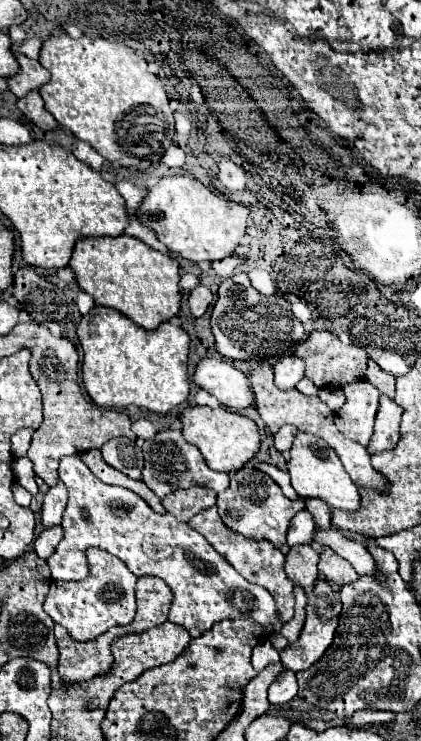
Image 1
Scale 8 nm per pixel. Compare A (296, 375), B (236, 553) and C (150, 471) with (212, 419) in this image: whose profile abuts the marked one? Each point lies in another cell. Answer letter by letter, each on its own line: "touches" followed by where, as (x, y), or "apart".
A: apart
B: apart
C: touches (202, 455)

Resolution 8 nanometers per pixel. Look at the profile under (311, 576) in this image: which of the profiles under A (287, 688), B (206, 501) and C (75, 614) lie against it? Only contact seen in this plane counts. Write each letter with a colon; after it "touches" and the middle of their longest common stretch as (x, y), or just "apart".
A: apart
B: apart
C: apart

